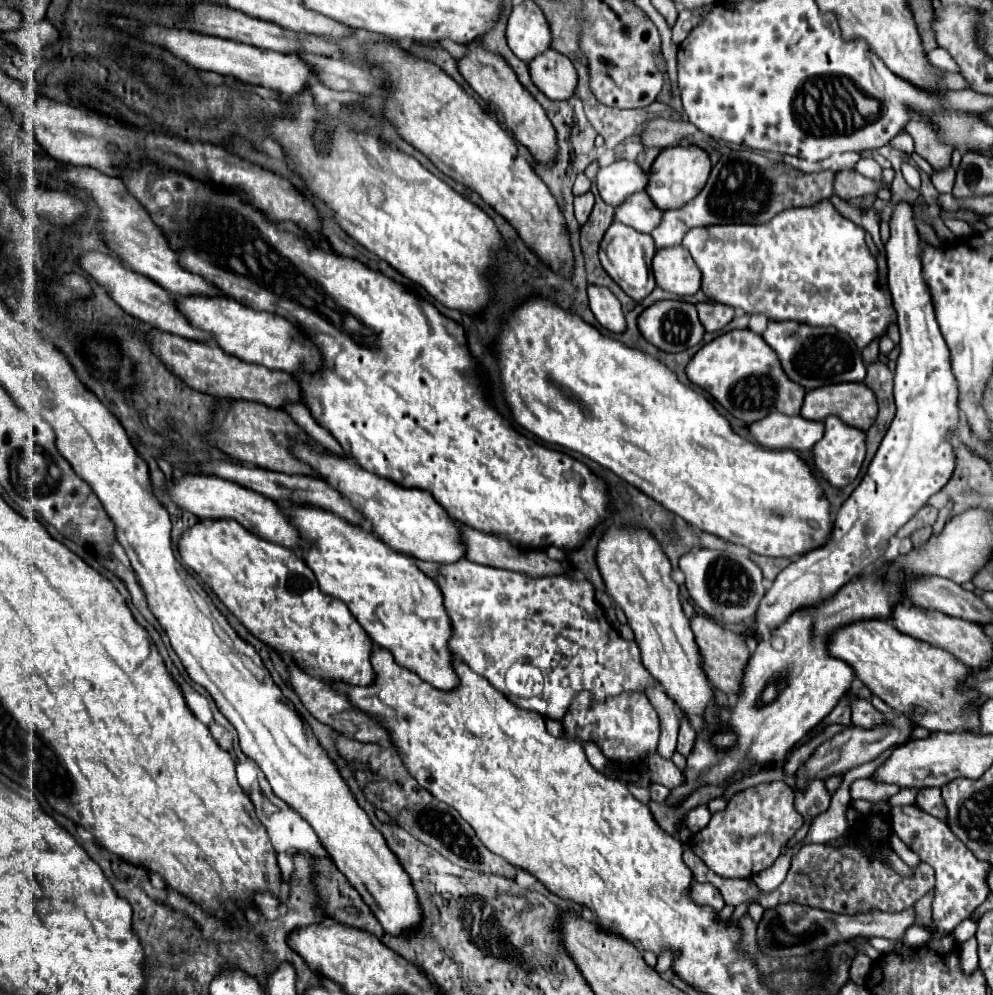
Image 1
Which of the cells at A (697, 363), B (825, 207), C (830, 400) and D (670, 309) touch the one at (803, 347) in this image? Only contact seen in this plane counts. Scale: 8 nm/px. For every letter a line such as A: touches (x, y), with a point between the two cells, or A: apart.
A: touches (781, 364)
B: touches (819, 326)
C: touches (834, 383)
D: apart

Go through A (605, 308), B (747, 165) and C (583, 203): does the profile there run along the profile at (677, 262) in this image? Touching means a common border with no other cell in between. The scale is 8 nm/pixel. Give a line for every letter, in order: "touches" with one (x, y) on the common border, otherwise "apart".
A: apart
B: touches (669, 246)
C: apart

